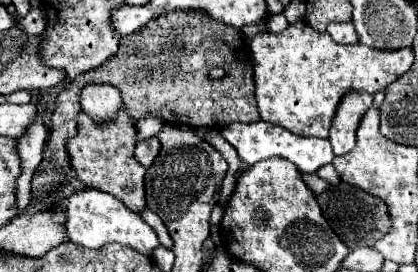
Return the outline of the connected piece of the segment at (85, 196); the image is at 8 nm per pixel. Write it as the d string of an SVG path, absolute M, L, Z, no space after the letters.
M89 188L89 190L75 192L73 196L69 196L67 214L69 214L67 240L73 240L75 244L83 244L87 248L101 248L109 242L121 242L125 246L135 248L137 252L141 252L145 256L151 256L151 250L159 246L157 234L153 232L151 226L147 226L141 220L141 216L137 216L133 210L129 210L115 196L109 196L101 190Z

